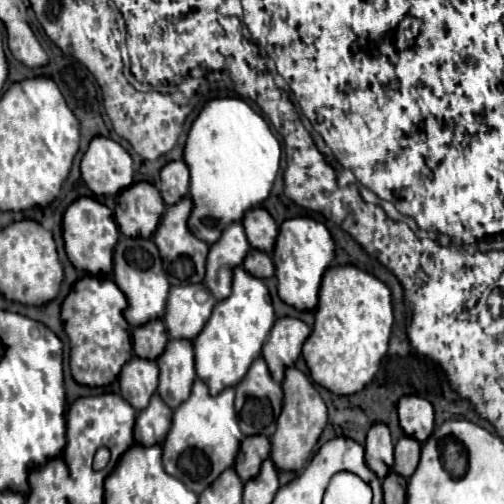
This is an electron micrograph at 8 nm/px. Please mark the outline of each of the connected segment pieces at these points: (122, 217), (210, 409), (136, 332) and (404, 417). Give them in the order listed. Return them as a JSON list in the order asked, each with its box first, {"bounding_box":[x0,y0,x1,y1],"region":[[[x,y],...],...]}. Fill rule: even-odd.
[{"bounding_box":[113,181,165,237],"region":[[[139,181],[117,195],[117,205],[113,215],[123,235],[151,237],[159,227],[163,211],[165,203],[155,185]]]},{"bounding_box":[163,379,243,495],"region":[[[197,379],[191,389],[191,397],[183,401],[171,419],[171,429],[163,441],[163,467],[169,475],[179,479],[187,489],[197,495],[205,491],[227,467],[235,463],[235,455],[239,443],[243,441],[243,433],[239,431],[235,407],[233,407],[235,391],[227,387],[219,395],[211,397],[207,393],[207,385]]]},{"bounding_box":[131,319,167,361],"region":[[[153,319],[143,327],[135,327],[131,333],[131,339],[133,339],[133,351],[143,359],[153,361],[165,351],[167,331],[161,319]]]},{"bounding_box":[397,395,433,441],"region":[[[405,395],[397,403],[399,413],[399,425],[401,429],[417,439],[425,441],[433,431],[433,407],[427,403],[427,399],[419,399],[417,395]]]}]

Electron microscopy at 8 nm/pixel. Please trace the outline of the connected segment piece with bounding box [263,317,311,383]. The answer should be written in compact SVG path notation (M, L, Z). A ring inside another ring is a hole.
M281 317L275 321L275 327L271 327L271 335L263 345L263 359L277 383L283 381L283 371L301 355L301 347L309 333L311 329L293 317Z

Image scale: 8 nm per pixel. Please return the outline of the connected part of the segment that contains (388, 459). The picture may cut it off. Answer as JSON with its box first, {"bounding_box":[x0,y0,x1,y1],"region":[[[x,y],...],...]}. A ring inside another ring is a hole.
{"bounding_box":[365,423,393,479],"region":[[[385,423],[371,425],[367,433],[367,443],[365,443],[365,463],[379,479],[385,479],[385,475],[391,471],[393,443],[391,443],[391,435]]]}

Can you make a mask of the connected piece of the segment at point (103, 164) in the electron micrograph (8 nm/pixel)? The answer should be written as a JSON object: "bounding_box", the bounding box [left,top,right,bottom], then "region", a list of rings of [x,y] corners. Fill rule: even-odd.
{"bounding_box":[81,137,133,195],"region":[[[93,137],[81,159],[81,177],[95,195],[117,195],[133,183],[133,161],[117,141]]]}

